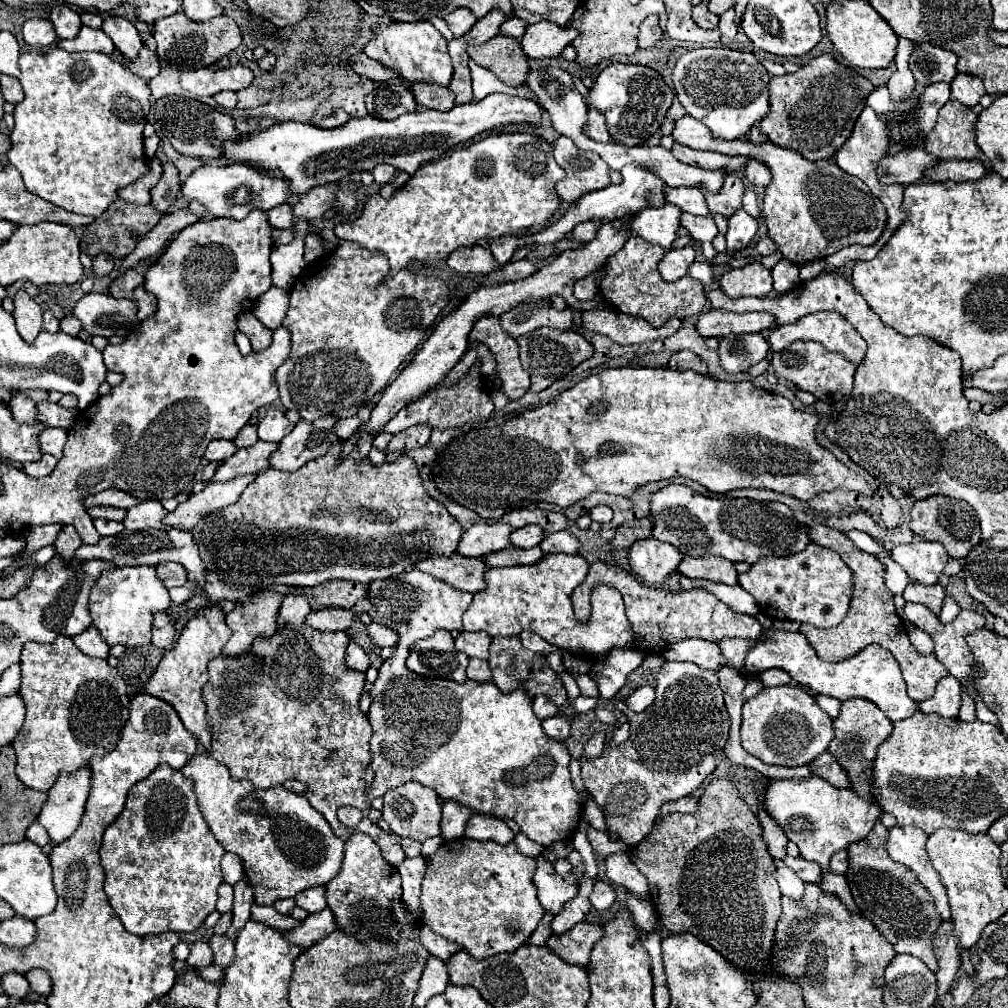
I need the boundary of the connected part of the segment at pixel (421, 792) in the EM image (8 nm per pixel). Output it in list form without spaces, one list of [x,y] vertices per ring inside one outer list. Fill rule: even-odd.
[[[405,783],[401,787],[395,787],[383,795],[383,819],[387,821],[389,829],[407,839],[425,841],[429,837],[441,835],[441,799],[437,793],[421,783]]]

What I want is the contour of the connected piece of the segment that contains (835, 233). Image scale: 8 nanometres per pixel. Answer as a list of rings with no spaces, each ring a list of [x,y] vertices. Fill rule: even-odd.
[[[689,115],[675,121],[675,141],[689,145],[691,149],[719,151],[723,155],[741,155],[757,159],[771,171],[771,183],[765,187],[763,217],[767,223],[769,237],[777,243],[785,259],[795,265],[805,265],[813,259],[825,259],[847,245],[873,245],[885,229],[885,207],[869,187],[857,177],[845,173],[835,163],[821,159],[809,161],[793,149],[783,149],[773,143],[749,143],[743,139],[717,139],[705,125]]]

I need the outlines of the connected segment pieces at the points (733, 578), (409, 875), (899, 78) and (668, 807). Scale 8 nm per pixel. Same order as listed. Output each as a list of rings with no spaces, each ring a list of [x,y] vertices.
[[[685,557],[683,563],[679,565],[679,573],[689,579],[707,579],[725,585],[739,585],[733,563],[719,557],[701,557],[701,559]]]
[[[415,857],[415,859],[407,859],[401,867],[399,867],[399,875],[403,879],[403,895],[401,899],[405,901],[405,905],[411,909],[413,915],[421,917],[421,905],[419,905],[419,885],[423,881],[425,875],[425,857]]]
[[[899,39],[897,57],[895,57],[897,71],[887,81],[887,87],[889,87],[893,99],[909,97],[909,93],[913,93],[913,89],[915,89],[915,79],[909,69],[909,55],[911,53],[913,53],[913,43],[909,39]]]
[[[683,797],[683,799],[677,799],[677,801],[671,801],[671,803],[665,803],[663,807],[661,807],[661,817],[663,815],[669,815],[669,813],[675,813],[675,811],[679,811],[679,813],[695,813],[697,811],[697,799],[695,797]]]

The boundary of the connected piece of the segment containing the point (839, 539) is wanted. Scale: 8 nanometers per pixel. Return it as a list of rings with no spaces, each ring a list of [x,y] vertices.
[[[811,525],[809,531],[811,531],[811,537],[817,545],[833,549],[841,555],[841,559],[853,571],[853,585],[855,585],[849,613],[841,621],[841,625],[837,625],[833,629],[813,629],[811,625],[801,625],[799,631],[807,637],[809,645],[815,649],[817,657],[821,657],[823,661],[837,663],[837,661],[845,661],[847,657],[853,657],[855,653],[859,653],[867,645],[881,645],[883,649],[891,651],[891,655],[901,665],[901,671],[903,671],[903,677],[905,677],[905,683],[907,683],[907,695],[917,703],[929,699],[935,693],[935,687],[937,687],[939,679],[949,675],[949,671],[943,667],[943,663],[939,663],[935,659],[935,655],[919,655],[915,651],[915,647],[911,645],[911,641],[907,637],[907,631],[905,631],[905,625],[895,611],[893,593],[885,587],[885,567],[883,567],[883,563],[875,555],[869,555],[869,553],[857,549],[837,529],[831,529],[831,527],[825,527],[825,525]]]

